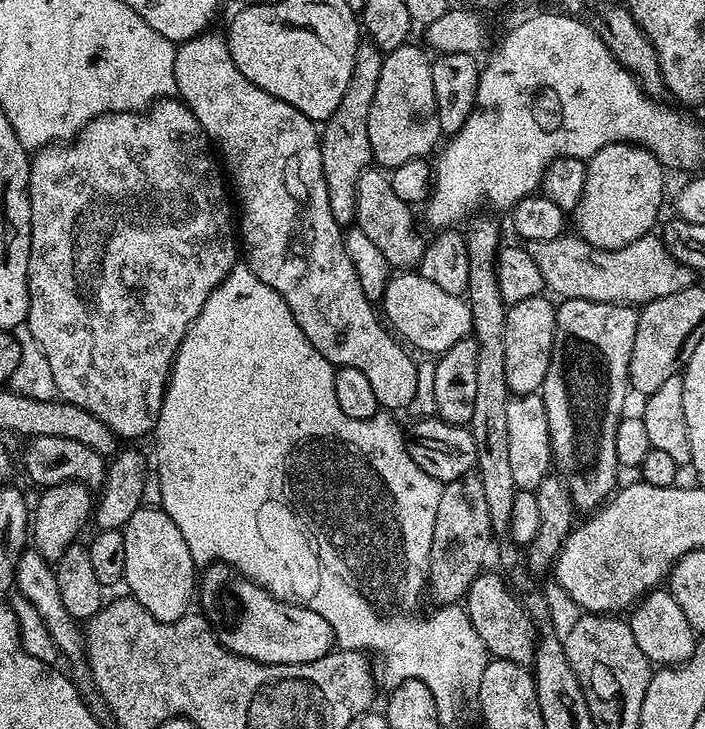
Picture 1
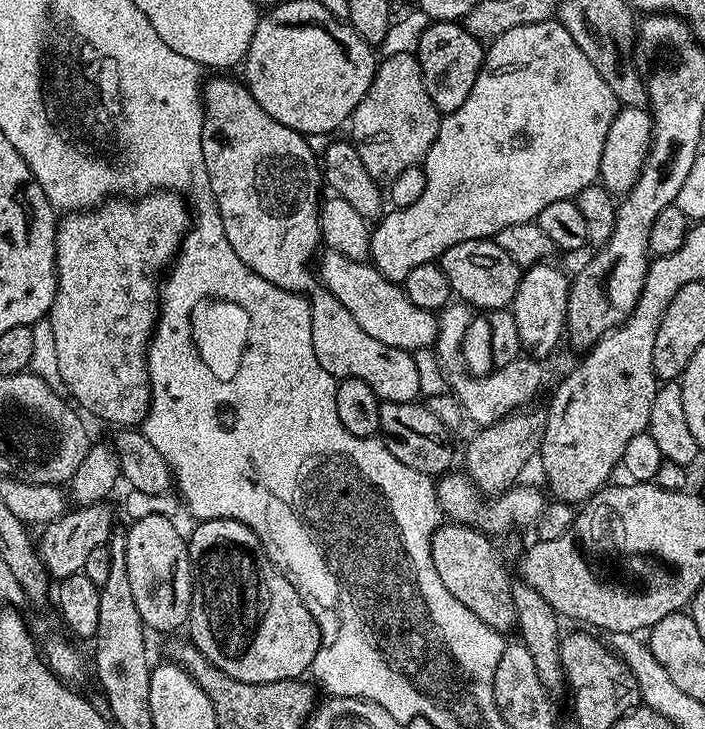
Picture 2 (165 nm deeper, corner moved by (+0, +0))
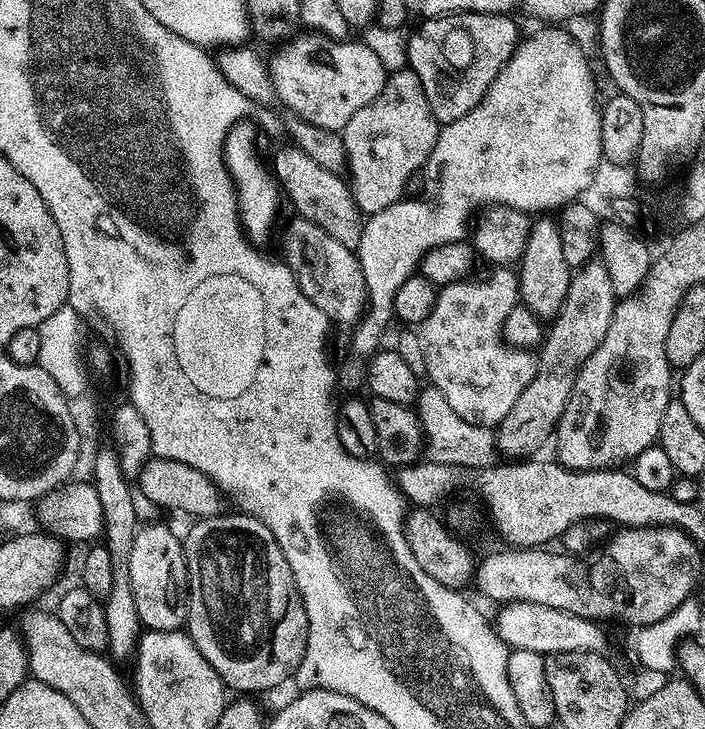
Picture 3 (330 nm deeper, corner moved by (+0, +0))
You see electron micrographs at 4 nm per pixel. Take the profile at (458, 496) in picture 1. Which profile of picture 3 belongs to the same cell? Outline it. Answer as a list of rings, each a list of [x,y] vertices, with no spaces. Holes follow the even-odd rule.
[[[593,258],[589,264],[585,264],[573,275],[570,290],[566,290],[566,298],[562,302],[560,312],[551,321],[552,328],[550,324],[544,342],[538,349],[534,378],[530,382],[530,386],[526,386],[526,390],[522,390],[522,398],[518,398],[518,402],[514,402],[514,410],[510,410],[510,414],[506,414],[506,418],[498,425],[498,444],[503,451],[505,448],[508,452],[534,454],[537,453],[534,451],[547,440],[549,443],[550,437],[555,433],[556,423],[559,422],[566,410],[570,390],[574,390],[574,378],[578,378],[578,370],[582,370],[586,358],[590,358],[590,354],[594,354],[594,350],[598,350],[602,338],[606,338],[606,330],[610,330],[610,322],[617,303],[618,297],[610,280],[610,274],[599,259]]]

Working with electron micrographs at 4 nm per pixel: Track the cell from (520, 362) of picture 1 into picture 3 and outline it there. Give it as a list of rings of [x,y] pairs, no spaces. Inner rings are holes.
[[[544,214],[531,221],[526,250],[518,261],[520,300],[541,318],[554,318],[559,314],[562,302],[566,298],[566,290],[570,290],[570,282],[574,275],[574,270],[566,262],[562,251],[560,225],[550,217],[551,215]]]

